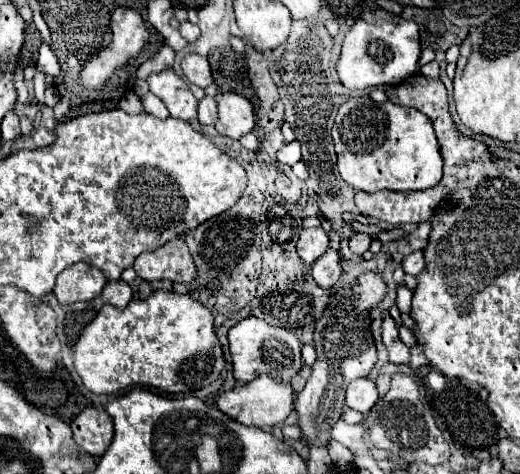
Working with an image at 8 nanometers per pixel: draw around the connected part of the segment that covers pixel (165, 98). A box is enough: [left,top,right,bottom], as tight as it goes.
[148,68,198,120]

